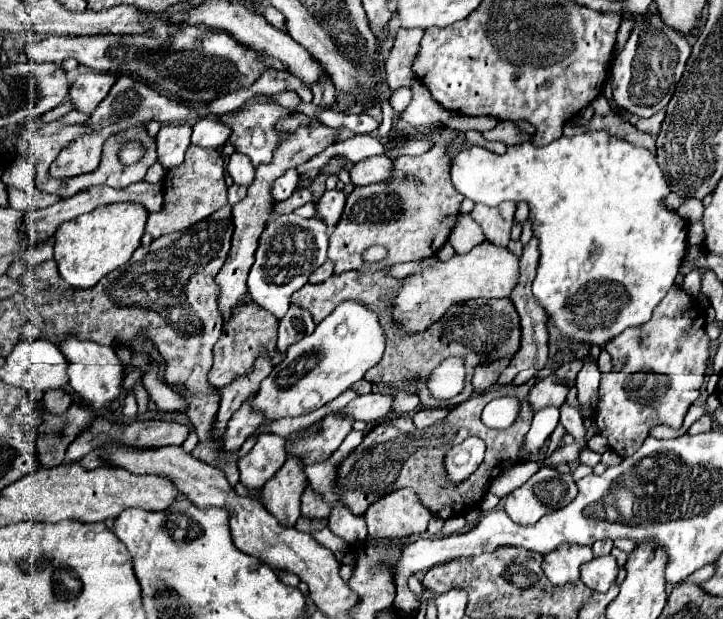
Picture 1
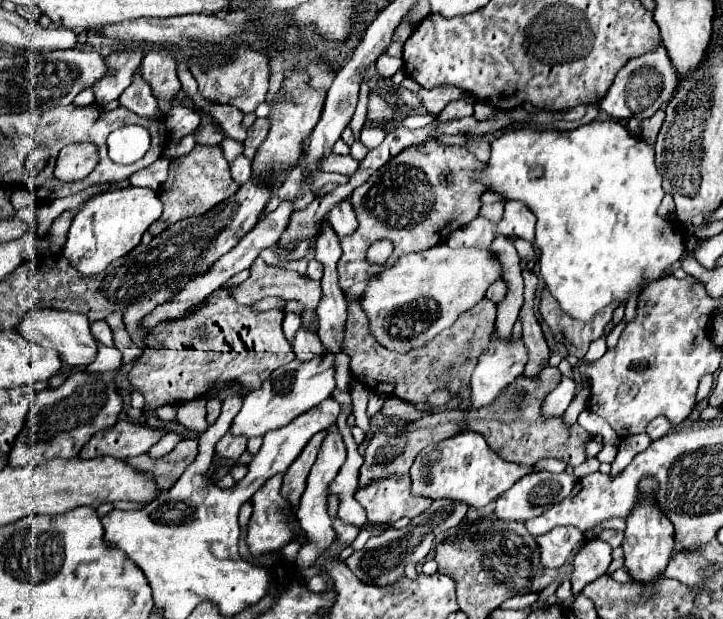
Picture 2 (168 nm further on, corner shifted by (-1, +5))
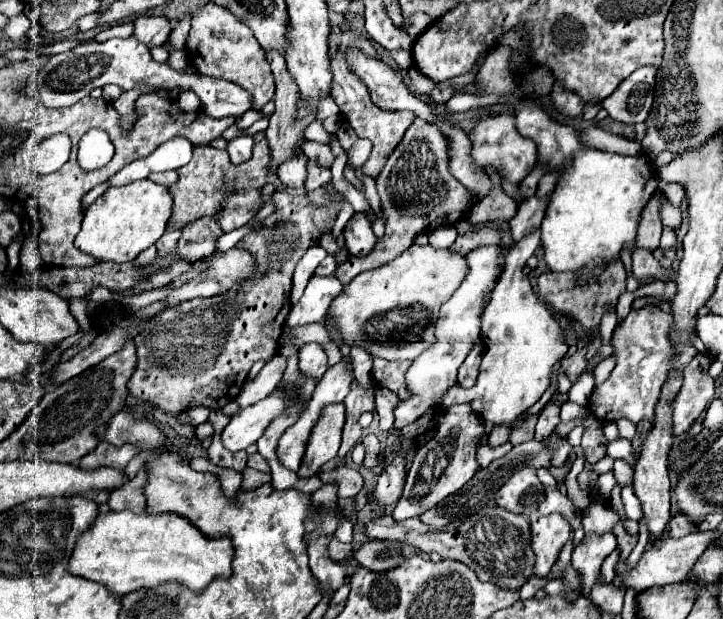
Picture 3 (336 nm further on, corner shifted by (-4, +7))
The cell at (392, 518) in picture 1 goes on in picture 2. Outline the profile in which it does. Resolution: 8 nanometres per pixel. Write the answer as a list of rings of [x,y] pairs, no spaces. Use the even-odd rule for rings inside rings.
[[[388,477],[356,491],[356,501],[368,513],[368,525],[388,527],[402,517],[414,519],[424,513],[432,499],[414,499],[410,495],[410,477]]]

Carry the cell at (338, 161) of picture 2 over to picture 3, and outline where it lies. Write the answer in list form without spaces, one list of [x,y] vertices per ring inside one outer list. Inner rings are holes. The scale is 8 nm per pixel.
[[[305,139],[305,145],[303,145],[303,153],[309,157],[309,159],[313,159],[313,161],[317,161],[319,165],[325,165],[325,167],[331,167],[331,163],[333,163],[333,153],[331,153],[331,149],[329,149],[329,145],[323,145],[323,143],[315,143],[315,141],[307,141]]]

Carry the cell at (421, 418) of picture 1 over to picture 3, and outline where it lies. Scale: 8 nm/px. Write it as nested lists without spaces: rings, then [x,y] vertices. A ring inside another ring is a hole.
[[[375,389],[375,403],[377,403],[377,417],[379,417],[379,427],[383,431],[391,431],[393,429],[393,409],[397,405],[399,397],[389,391],[389,389]]]

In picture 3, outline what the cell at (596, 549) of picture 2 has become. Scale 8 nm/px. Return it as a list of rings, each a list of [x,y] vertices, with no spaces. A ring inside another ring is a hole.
[[[611,531],[607,533],[587,533],[583,541],[573,549],[573,567],[581,573],[583,581],[583,597],[589,599],[591,585],[599,577],[601,563],[607,559],[607,555],[615,549],[615,535]]]

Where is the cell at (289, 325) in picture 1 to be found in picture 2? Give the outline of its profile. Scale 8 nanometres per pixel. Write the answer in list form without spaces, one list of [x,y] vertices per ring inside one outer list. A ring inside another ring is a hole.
[[[298,329],[296,337],[292,341],[292,351],[294,351],[294,355],[298,359],[306,361],[306,359],[312,359],[316,355],[322,355],[324,347],[322,347],[322,343],[320,343],[320,339],[316,335],[312,335],[312,333],[304,331],[304,329]]]

